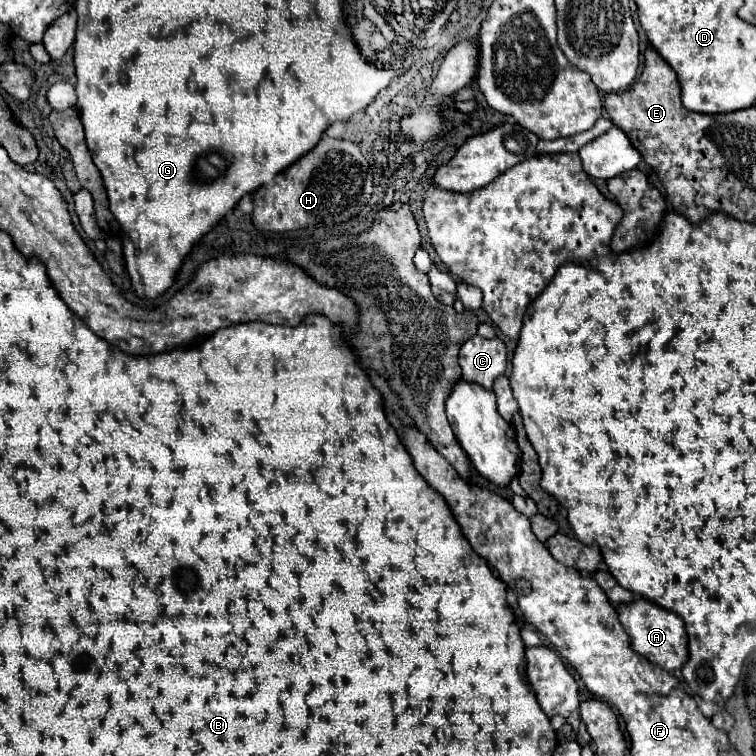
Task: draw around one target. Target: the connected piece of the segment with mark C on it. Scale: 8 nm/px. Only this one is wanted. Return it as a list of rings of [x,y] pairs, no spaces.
[[[474,336],[466,340],[460,348],[460,368],[462,380],[476,382],[490,390],[492,382],[506,370],[506,346],[500,338],[486,340]]]

